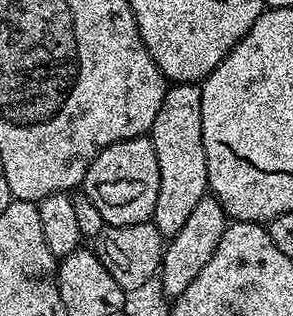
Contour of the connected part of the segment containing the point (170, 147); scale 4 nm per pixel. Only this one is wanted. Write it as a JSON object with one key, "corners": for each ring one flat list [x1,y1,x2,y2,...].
{"corners":[[176,83,166,88,166,96,160,105,160,113,156,113,156,121,150,126,148,137,156,149,156,161,160,165,160,193,156,193,156,209,152,221,156,229,164,237,180,233,184,229,184,221,192,214,192,208,208,194,208,165,204,157,204,141,202,140,202,118,200,117,200,101,202,88,196,83]]}

